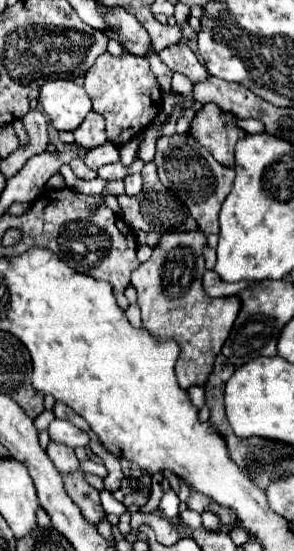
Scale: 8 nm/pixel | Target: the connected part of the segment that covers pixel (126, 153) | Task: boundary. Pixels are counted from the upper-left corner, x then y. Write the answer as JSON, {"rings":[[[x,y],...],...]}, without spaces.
{"rings":[[[139,133],[139,135],[133,137],[133,141],[123,143],[123,145],[119,147],[119,155],[121,155],[119,161],[121,161],[123,165],[131,165],[131,163],[137,159],[137,147],[139,147],[139,143],[143,141],[143,137],[145,137],[145,133]]]}

